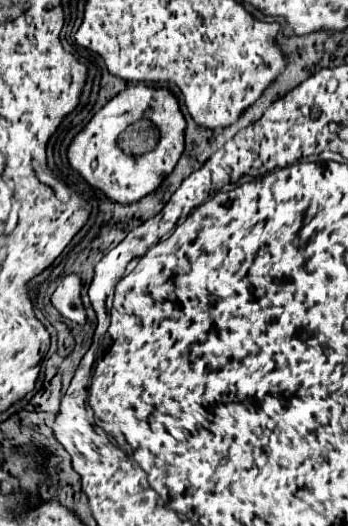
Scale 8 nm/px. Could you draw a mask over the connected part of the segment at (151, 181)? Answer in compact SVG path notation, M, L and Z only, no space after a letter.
M147 84L129 86L75 136L67 150L69 164L113 202L131 204L155 192L177 166L185 148L185 126L179 100L171 90Z

